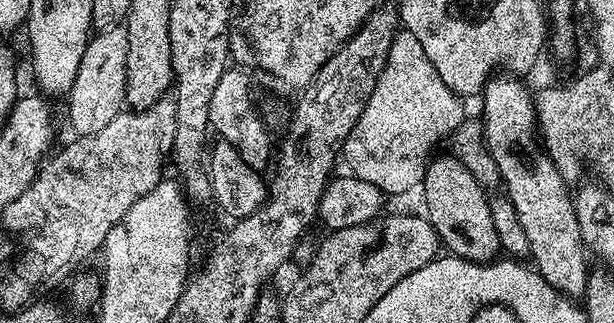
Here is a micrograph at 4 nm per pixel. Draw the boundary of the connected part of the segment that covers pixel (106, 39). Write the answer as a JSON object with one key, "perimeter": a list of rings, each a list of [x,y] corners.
{"perimeter":[[[124,27],[98,31],[83,50],[83,62],[79,62],[79,74],[67,93],[69,100],[69,124],[78,137],[84,138],[103,130],[111,118],[126,107],[125,83],[127,82],[127,34]]]}

